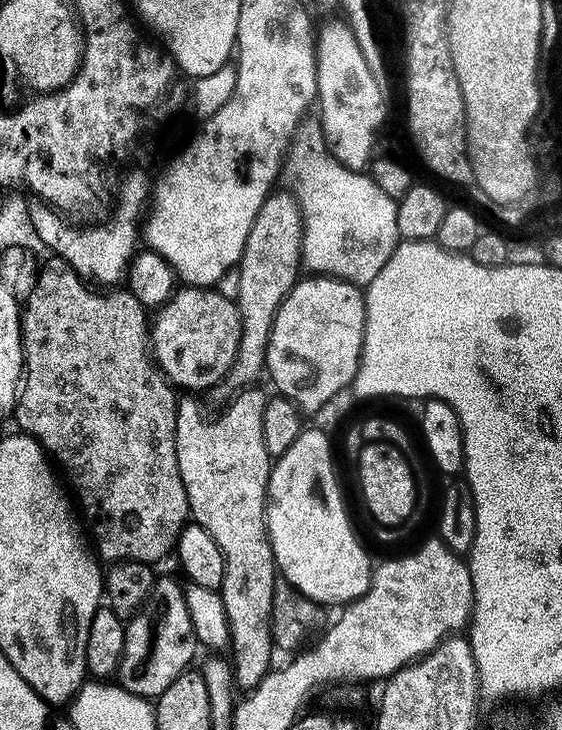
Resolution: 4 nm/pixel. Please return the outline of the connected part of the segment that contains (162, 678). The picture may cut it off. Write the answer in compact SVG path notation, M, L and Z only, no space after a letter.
M160 580L156 588L152 605L137 611L125 625L124 653L116 671L121 687L145 698L160 696L185 671L198 649L182 584L176 580Z

